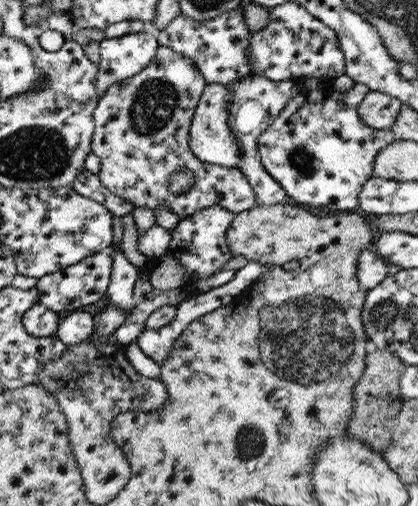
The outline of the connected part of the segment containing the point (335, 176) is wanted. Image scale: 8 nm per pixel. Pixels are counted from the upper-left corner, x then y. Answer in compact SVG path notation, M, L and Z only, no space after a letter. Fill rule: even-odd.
M354 83L349 91L299 91L261 132L256 145L257 158L263 170L283 189L289 202L315 212L358 211L359 190L373 176L377 152L395 141L390 129L371 129L359 120L356 109L367 93L362 83Z

